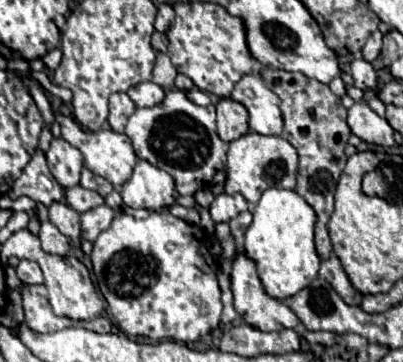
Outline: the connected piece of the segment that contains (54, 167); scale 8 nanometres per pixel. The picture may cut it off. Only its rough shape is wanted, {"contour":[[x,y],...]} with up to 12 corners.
{"contour":[[53,138],[47,164],[63,188],[79,184],[81,152]]}

